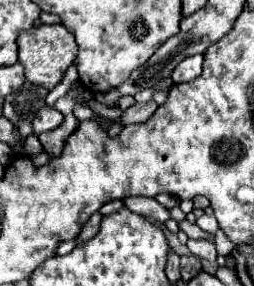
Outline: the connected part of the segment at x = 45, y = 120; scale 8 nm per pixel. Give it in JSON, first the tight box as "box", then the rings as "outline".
{"box":[32,107,64,135],"outline":[[[42,107],[38,111],[38,115],[34,115],[34,123],[32,123],[34,135],[40,135],[44,131],[56,129],[62,123],[62,119],[64,117],[62,117],[62,113],[58,109],[54,109],[54,107]]]}

